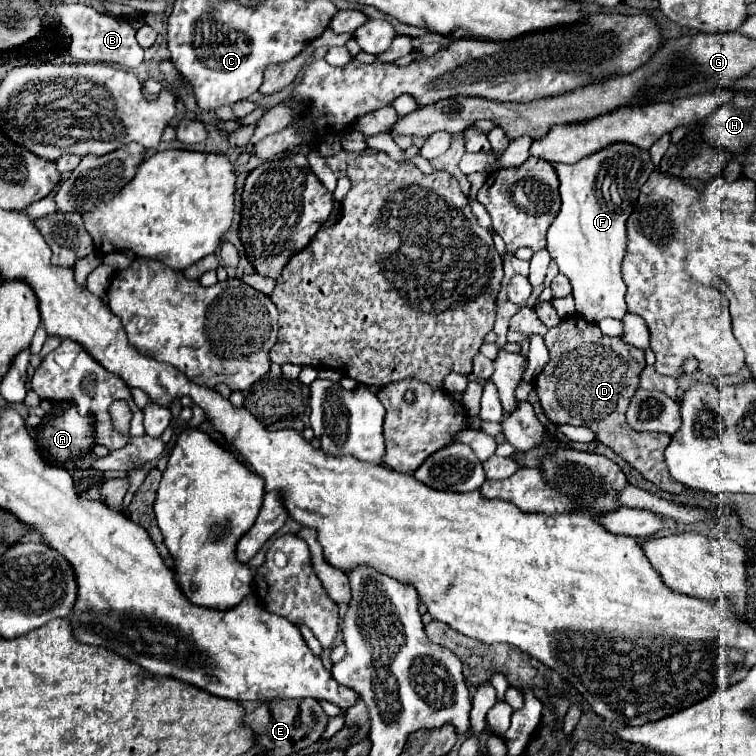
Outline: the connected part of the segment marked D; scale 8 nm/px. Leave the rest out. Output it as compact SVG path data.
M521 307L511 317L509 329L525 337L537 333L545 339L551 359L537 377L537 391L543 411L553 423L589 427L595 431L597 441L611 447L655 487L669 493L681 493L685 489L683 483L669 475L665 465L663 453L671 437L633 431L625 419L629 401L639 389L639 375L645 369L643 349L625 343L621 337L605 337L595 323L581 319L581 315L569 315L557 327L545 327L531 307Z

